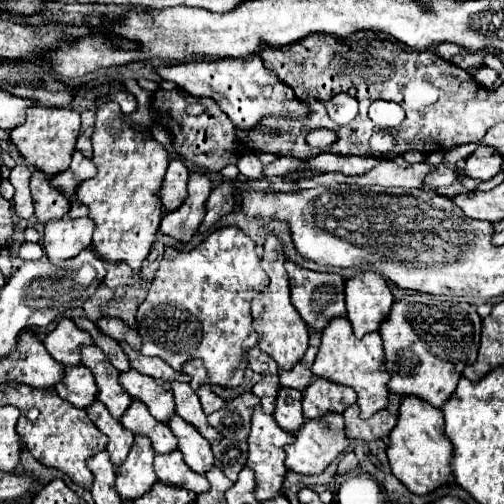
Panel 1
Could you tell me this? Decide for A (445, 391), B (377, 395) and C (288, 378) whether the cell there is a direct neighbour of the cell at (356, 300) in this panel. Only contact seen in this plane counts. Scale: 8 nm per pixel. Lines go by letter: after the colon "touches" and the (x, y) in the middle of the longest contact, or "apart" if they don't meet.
A: touches (386, 318)
B: touches (353, 331)
C: apart

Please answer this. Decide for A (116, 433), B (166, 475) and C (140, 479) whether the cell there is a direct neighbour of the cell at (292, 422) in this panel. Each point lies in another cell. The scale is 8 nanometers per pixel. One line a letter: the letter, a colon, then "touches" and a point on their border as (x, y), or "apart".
A: apart
B: apart
C: apart

